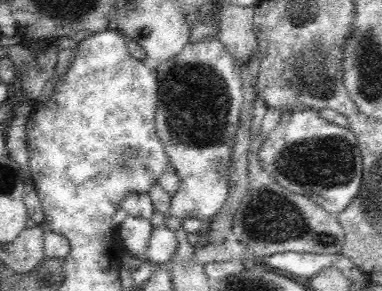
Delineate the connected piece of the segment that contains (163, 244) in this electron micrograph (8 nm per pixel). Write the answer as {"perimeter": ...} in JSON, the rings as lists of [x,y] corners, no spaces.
{"perimeter":[[[153,210],[151,215],[152,233],[148,247],[143,251],[143,261],[150,263],[168,263],[176,251],[178,242],[174,231],[164,224],[166,215]]]}

